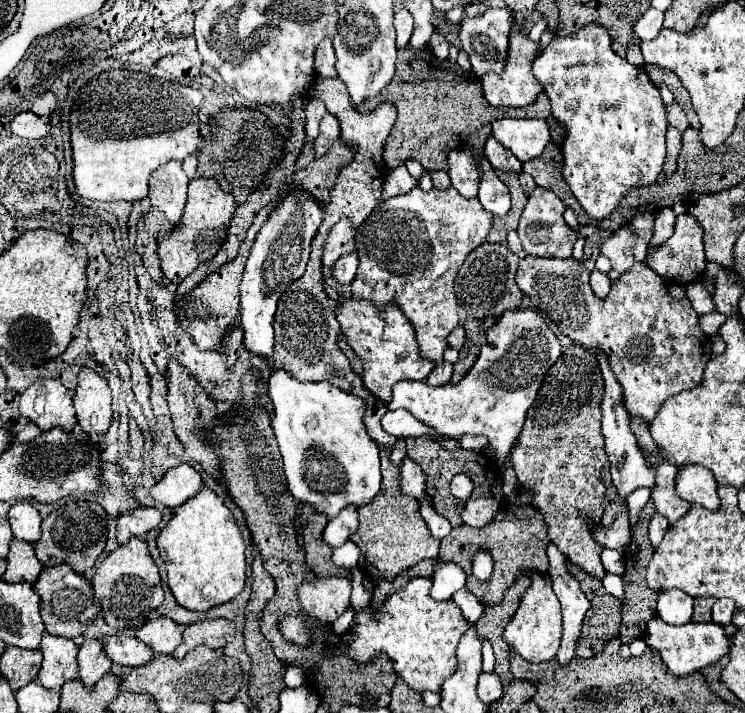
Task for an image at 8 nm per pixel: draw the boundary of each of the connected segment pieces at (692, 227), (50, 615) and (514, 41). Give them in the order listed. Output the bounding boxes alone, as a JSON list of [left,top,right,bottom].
[[646,214,706,286],[32,564,100,638],[480,16,542,108]]

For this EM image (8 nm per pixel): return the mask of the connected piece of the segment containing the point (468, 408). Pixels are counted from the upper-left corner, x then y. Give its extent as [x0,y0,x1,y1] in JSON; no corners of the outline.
[388,308,562,452]

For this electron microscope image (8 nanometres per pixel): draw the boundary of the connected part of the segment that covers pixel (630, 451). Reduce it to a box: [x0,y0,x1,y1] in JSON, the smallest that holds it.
[596,350,654,504]

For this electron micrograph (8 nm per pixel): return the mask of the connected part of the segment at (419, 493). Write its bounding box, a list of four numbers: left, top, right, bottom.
[400,458,426,498]

